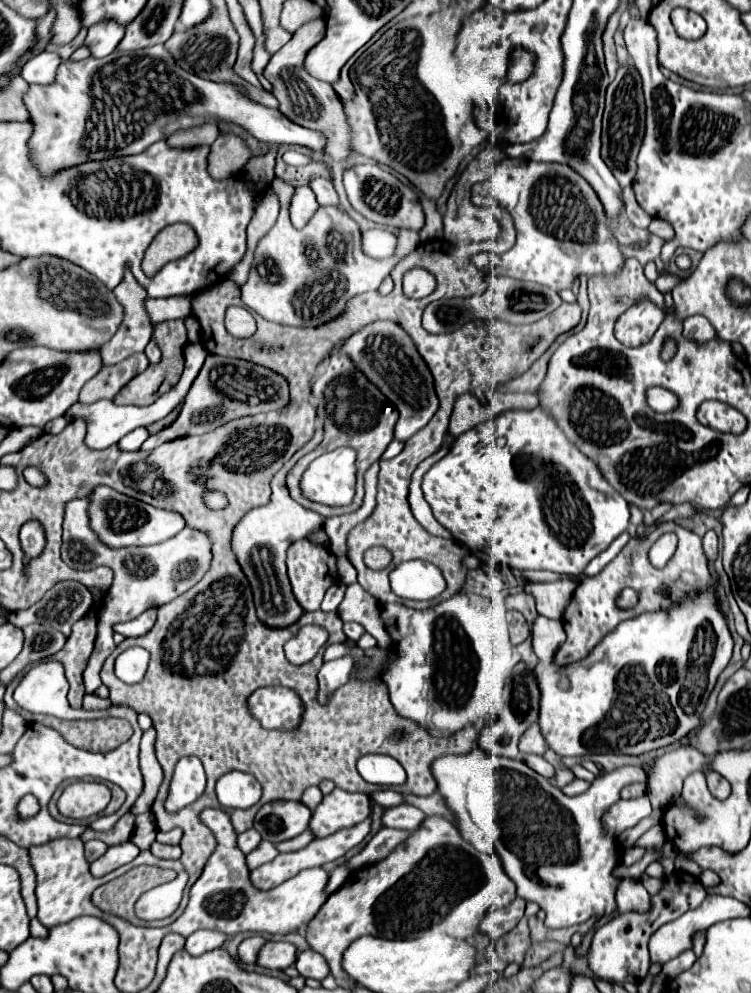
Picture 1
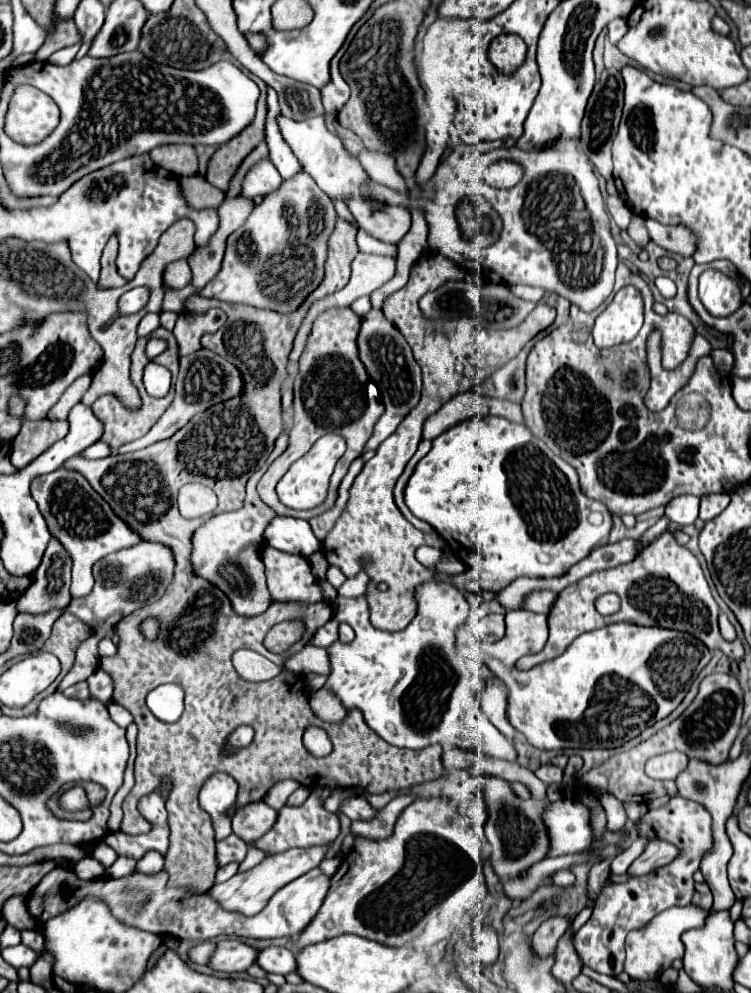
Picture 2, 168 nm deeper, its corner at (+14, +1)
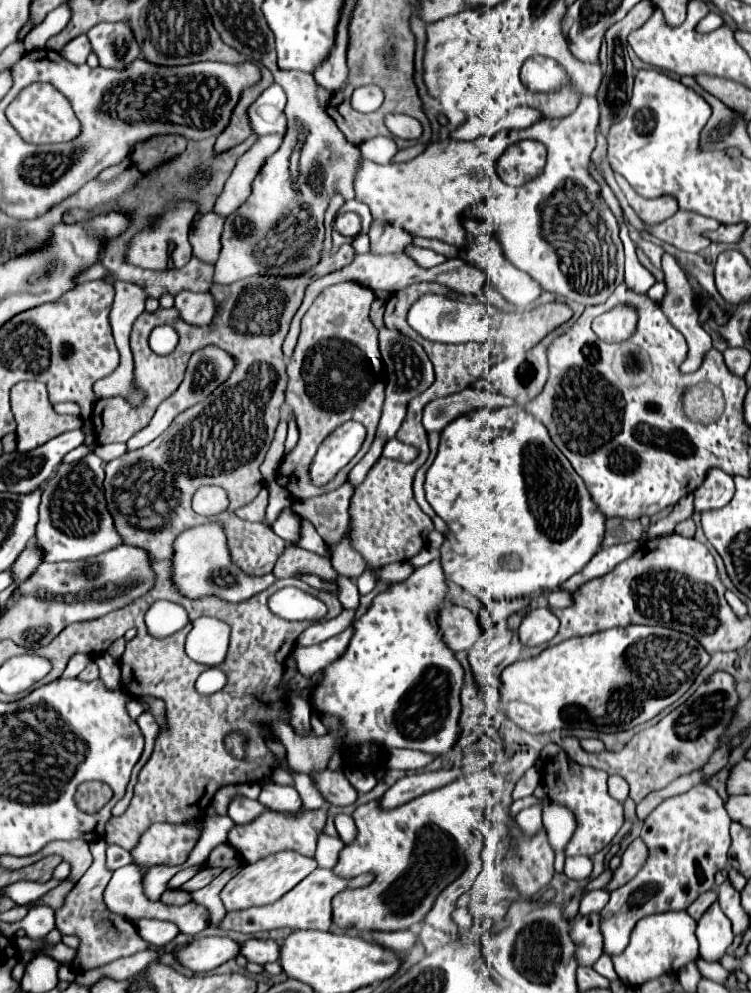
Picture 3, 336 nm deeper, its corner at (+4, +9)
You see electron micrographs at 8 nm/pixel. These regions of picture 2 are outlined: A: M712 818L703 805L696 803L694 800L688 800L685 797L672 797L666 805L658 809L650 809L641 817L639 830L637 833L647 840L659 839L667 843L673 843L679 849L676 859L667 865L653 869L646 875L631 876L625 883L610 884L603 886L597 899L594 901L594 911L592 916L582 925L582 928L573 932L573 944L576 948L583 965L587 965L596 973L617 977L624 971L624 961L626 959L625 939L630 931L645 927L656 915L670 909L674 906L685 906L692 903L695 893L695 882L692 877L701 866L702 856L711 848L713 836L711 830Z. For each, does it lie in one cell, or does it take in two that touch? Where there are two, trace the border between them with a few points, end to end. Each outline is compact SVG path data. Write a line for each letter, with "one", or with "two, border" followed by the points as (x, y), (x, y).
A: one

